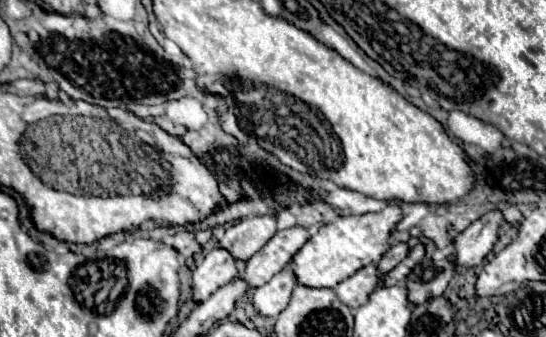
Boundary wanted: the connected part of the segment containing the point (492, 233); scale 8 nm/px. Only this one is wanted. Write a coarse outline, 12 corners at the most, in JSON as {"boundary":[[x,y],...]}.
{"boundary":[[493,210],[453,240],[455,266],[479,266],[497,242]]}

